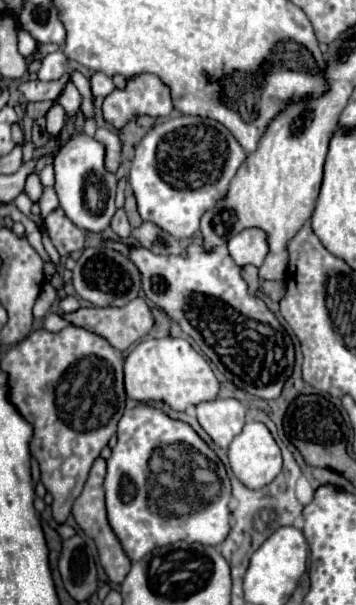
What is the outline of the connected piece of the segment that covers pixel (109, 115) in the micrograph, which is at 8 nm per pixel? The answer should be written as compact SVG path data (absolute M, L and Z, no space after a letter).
M144 74L144 78L136 78L136 82L126 82L124 90L114 90L102 104L104 118L116 128L122 128L132 116L148 114L160 118L168 116L172 110L168 86L164 86L160 78L152 78L152 74Z

